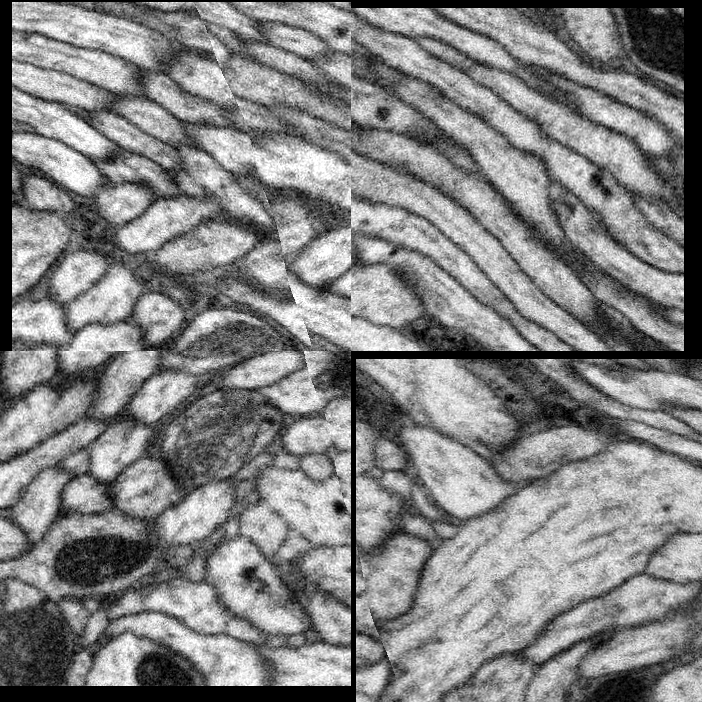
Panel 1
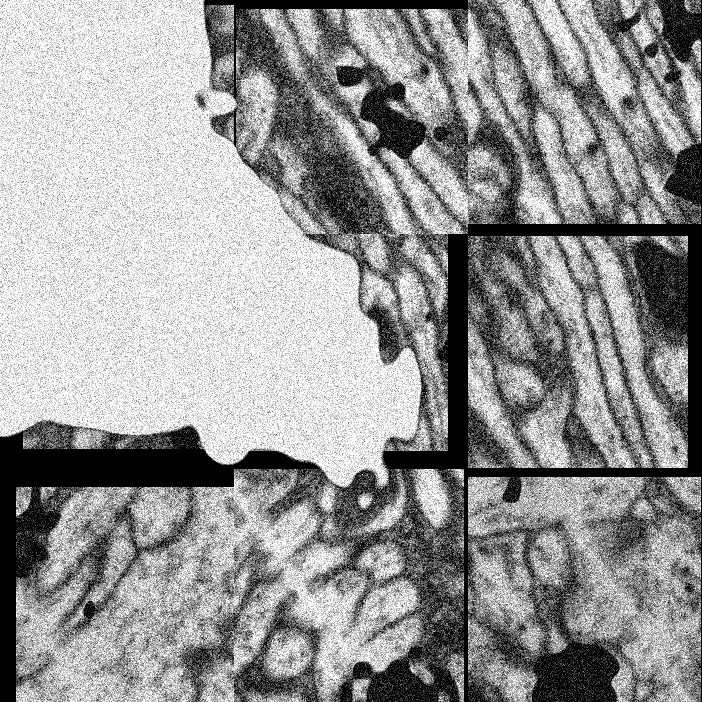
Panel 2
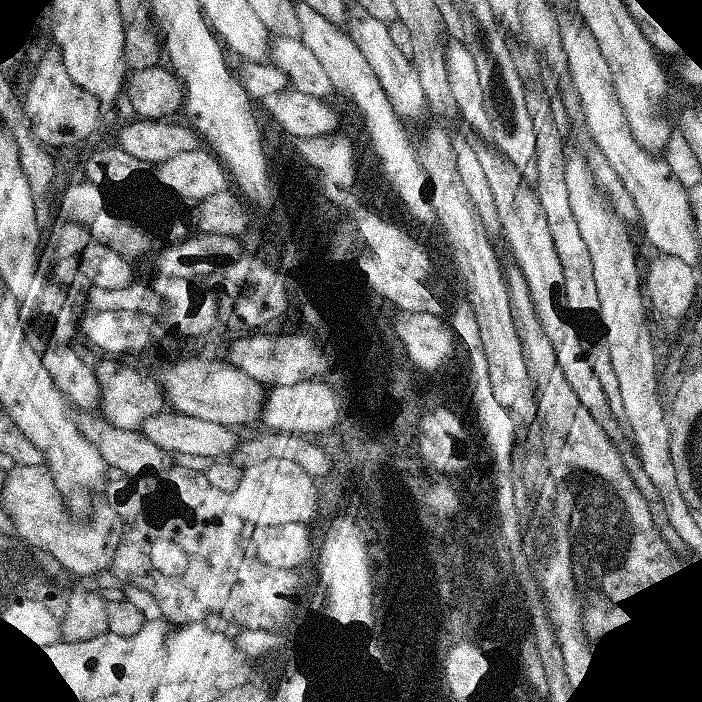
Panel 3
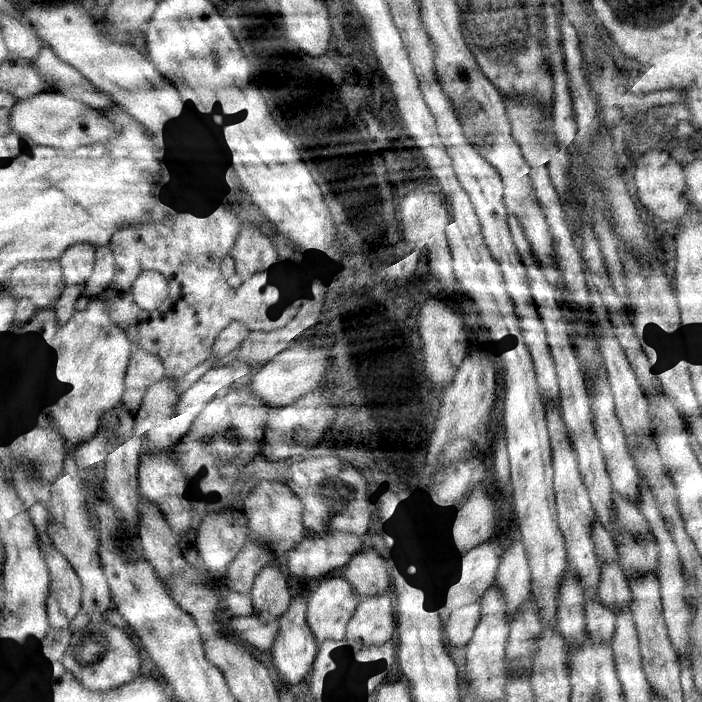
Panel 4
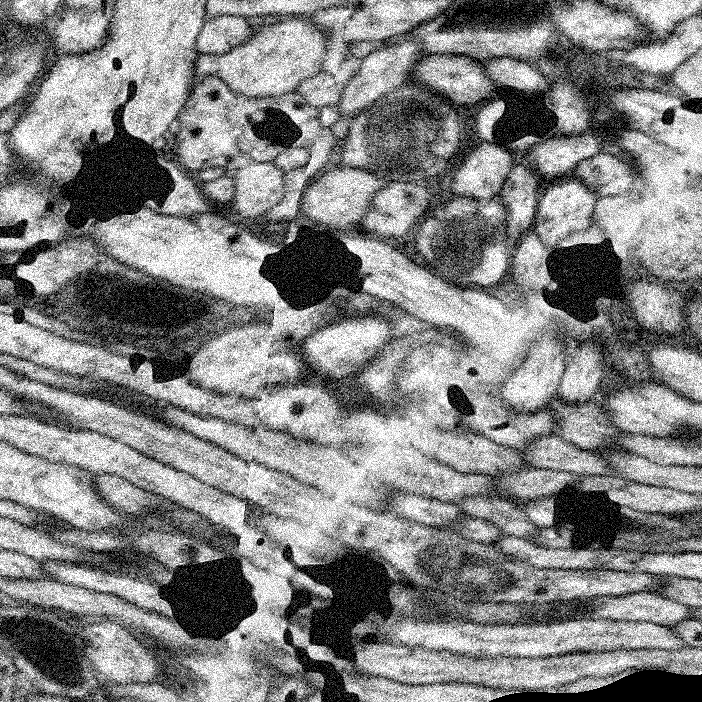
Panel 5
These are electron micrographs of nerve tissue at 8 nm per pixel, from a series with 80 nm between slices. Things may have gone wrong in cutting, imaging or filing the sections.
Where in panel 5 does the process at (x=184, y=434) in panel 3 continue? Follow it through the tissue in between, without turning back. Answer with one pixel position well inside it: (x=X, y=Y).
(x=385, y=69)

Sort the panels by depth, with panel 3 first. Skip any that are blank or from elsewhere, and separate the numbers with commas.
3, 4, 5, 2, 1

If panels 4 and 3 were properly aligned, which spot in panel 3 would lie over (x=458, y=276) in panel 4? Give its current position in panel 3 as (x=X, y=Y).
(x=463, y=363)

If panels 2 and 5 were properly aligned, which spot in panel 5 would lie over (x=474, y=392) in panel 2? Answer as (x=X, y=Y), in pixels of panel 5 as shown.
(x=107, y=452)

